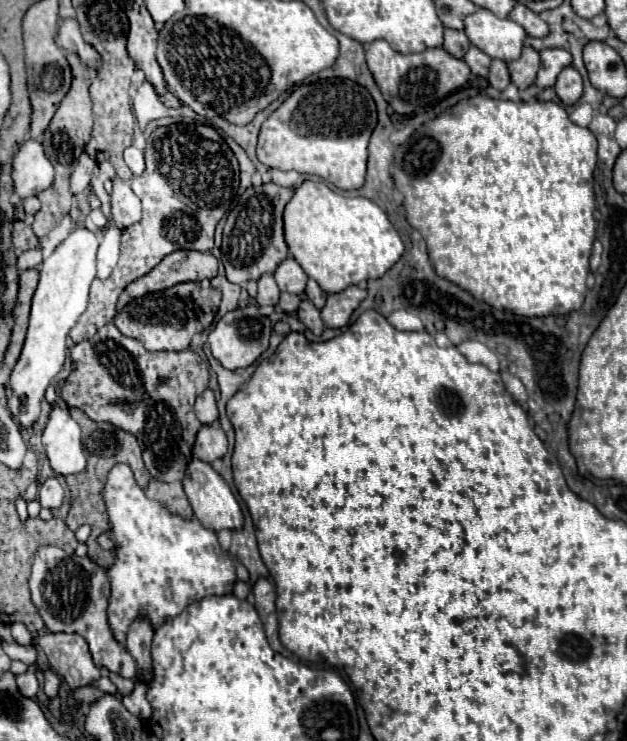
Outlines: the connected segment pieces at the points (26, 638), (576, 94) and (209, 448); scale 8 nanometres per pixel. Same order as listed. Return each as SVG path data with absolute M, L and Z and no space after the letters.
M15 622L13 626L13 638L17 640L17 644L23 644L23 646L29 646L31 644L31 632L25 628L25 624L21 624L21 622Z
M573 66L561 70L561 74L557 76L557 82L555 82L555 92L563 104L577 104L583 94L581 74Z
M203 426L197 434L197 442L193 446L193 456L203 462L213 462L223 458L227 452L227 436L219 426Z

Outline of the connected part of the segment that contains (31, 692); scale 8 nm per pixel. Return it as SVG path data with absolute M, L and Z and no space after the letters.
M29 668L25 674L19 674L19 676L17 676L17 686L19 686L21 696L33 698L33 696L37 694L37 690L39 690L37 670L35 670L35 668Z

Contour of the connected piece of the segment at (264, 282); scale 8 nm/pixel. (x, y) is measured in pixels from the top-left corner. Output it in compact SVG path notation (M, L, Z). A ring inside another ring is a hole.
M265 274L257 280L259 288L257 288L257 304L259 306L275 306L279 302L279 288L277 288L277 282L273 278L273 274Z

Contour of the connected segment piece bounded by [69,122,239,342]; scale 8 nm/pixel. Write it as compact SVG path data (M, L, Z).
M171 124L155 128L145 148L145 172L133 176L131 188L145 204L141 222L121 232L119 264L107 280L93 280L89 306L71 328L73 342L91 338L117 314L115 304L127 284L151 272L173 250L211 250L217 222L225 216L239 186L239 164L227 142L207 124Z

